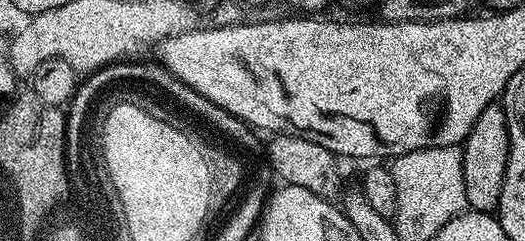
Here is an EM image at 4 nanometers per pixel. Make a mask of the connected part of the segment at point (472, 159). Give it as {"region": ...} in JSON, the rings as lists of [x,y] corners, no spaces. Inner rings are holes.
{"region":[[[500,103],[489,104],[483,110],[483,114],[475,118],[475,126],[471,126],[461,153],[463,154],[463,190],[467,190],[468,207],[475,212],[496,213],[499,198],[503,194],[503,178],[507,174],[509,157],[507,114]]]}

